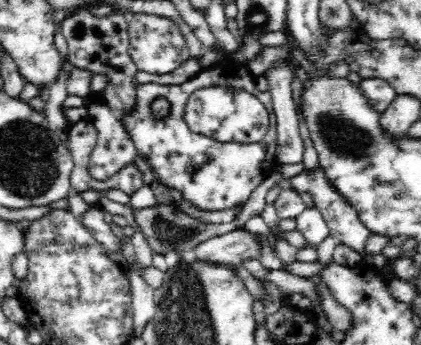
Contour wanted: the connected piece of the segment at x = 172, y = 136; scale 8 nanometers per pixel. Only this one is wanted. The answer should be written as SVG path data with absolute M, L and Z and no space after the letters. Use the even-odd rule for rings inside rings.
M225 62L212 68L205 68L196 76L181 84L163 85L155 82L136 84L137 107L139 107L139 110L135 110L133 114L125 114L121 118L135 143L138 154L145 157L151 166L153 176L169 188L175 188L181 192L188 202L196 204L198 208L203 208L206 213L215 213L226 209L241 209L249 200L253 191L265 180L265 176L268 176L278 166L276 160L276 113L274 112L273 101L267 91L261 92L257 89L255 82L254 74L245 66L236 66L233 63ZM225 85L244 88L247 92L262 100L263 106L269 115L269 126L265 136L262 136L259 142L217 142L208 136L193 132L187 126L184 119L184 106L187 104L190 94L198 88ZM157 98L165 98L169 104L168 113L165 117L155 118L153 116L151 104Z

